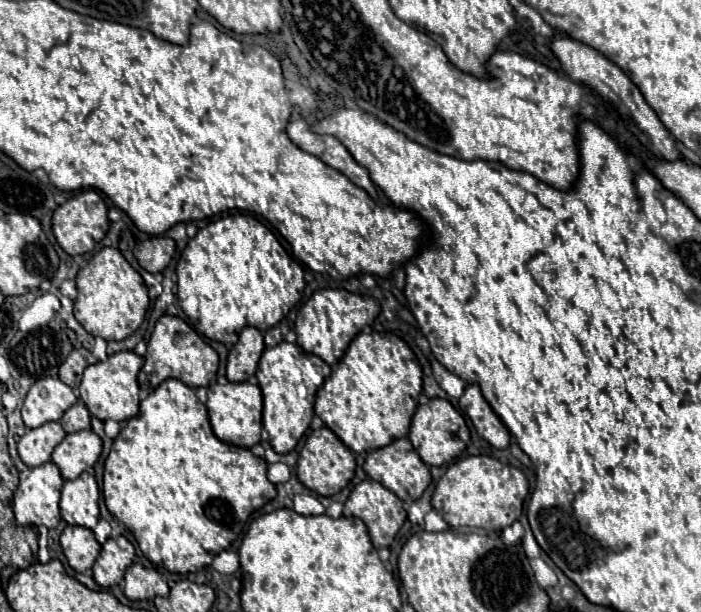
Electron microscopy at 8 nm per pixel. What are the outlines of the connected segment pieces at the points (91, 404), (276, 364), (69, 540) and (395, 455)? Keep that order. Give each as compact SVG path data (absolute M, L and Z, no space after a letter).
M119 351L107 357L107 361L97 361L95 365L89 365L83 371L83 379L79 385L81 401L89 409L91 415L97 419L113 419L113 421L127 421L131 415L139 413L139 385L137 385L137 373L143 365L143 359L135 355L133 351Z
M281 341L263 351L255 377L263 393L263 427L269 433L269 443L277 453L289 453L295 449L299 439L309 429L313 419L315 391L329 373L331 367L323 359L303 351L297 343Z
M67 525L61 533L61 549L75 571L87 571L93 567L101 545L91 529L79 525Z
M401 437L401 439L395 439L393 443L381 447L381 449L375 449L367 455L365 463L363 463L363 469L365 473L381 483L383 487L387 487L389 491L393 491L399 499L405 499L405 501L413 501L413 499L419 499L421 493L427 489L429 481L431 481L431 473L429 473L429 467L419 459L417 451L411 447L411 441L407 437Z

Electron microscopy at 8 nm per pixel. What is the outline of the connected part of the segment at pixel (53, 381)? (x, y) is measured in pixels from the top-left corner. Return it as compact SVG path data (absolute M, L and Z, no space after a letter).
M43 377L33 383L25 395L21 417L25 427L41 427L49 421L59 421L63 413L77 401L71 387L57 377Z

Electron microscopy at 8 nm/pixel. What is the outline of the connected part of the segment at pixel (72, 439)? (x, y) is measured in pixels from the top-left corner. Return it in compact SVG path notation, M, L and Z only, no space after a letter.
M83 429L65 435L65 439L55 447L51 461L59 467L63 479L75 479L97 463L101 449L101 439L91 429Z

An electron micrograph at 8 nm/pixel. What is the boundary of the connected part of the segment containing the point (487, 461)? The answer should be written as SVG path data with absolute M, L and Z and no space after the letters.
M469 455L449 465L445 475L435 485L431 505L451 527L477 527L497 531L509 527L521 517L527 493L529 483L519 469L503 465L489 455Z

